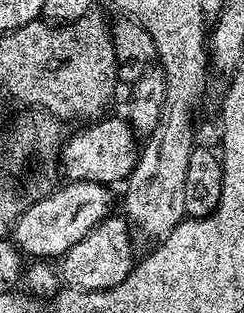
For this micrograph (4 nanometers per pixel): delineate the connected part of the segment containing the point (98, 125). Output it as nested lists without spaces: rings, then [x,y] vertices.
[[[120,116],[108,117],[94,120],[88,127],[78,128],[81,130],[70,141],[68,138],[62,144],[59,165],[69,181],[94,181],[100,185],[112,186],[113,181],[124,182],[133,172],[139,156],[139,141],[133,126]]]

